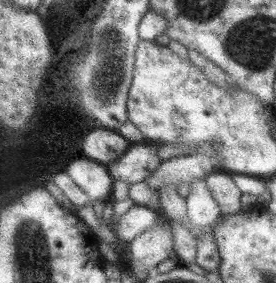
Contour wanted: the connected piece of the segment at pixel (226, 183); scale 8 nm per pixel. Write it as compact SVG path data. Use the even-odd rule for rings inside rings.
M213 170L208 173L204 180L211 198L217 203L221 215L234 215L240 208L240 197L242 193L233 183L229 172Z

